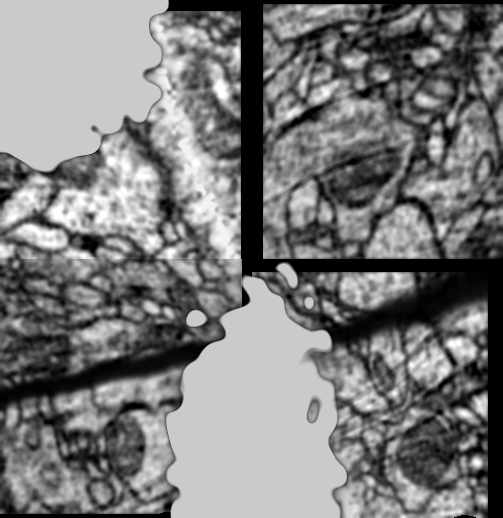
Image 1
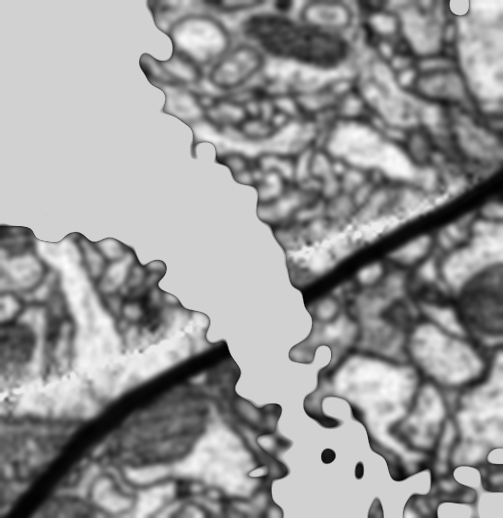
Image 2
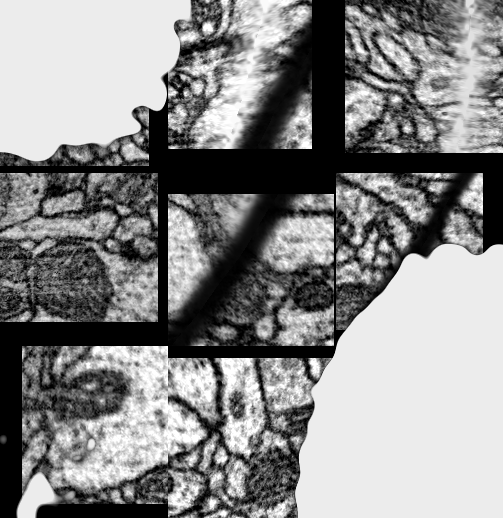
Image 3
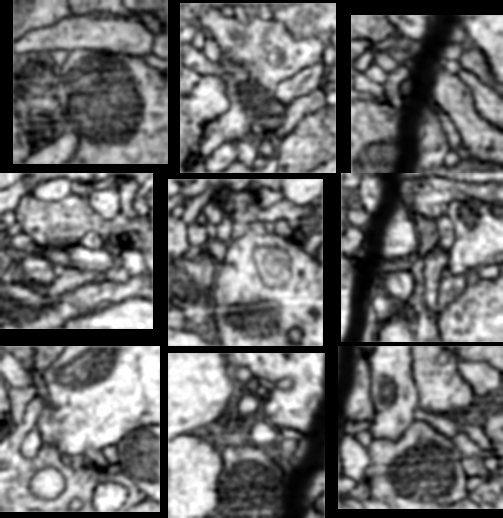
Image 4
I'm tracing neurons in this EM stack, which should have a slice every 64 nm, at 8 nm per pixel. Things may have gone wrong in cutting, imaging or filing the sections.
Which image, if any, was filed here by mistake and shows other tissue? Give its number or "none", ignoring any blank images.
none

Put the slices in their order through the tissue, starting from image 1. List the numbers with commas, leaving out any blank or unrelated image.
1, 4, 3, 2

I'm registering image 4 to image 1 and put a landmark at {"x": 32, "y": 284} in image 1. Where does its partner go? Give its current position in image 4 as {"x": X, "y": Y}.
{"x": 27, "y": 248}

